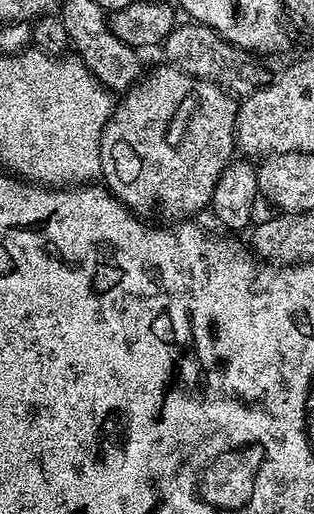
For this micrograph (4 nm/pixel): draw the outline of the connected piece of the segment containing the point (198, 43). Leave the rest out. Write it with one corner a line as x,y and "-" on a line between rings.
187,20
186,25
175,24
174,29
166,36
164,50
165,60
176,69
183,69
188,75
199,77
201,81
210,81
219,85
235,98
247,97
261,89
268,80
268,72
262,65
257,65
255,58
245,49
229,45
212,27
199,25
197,21

